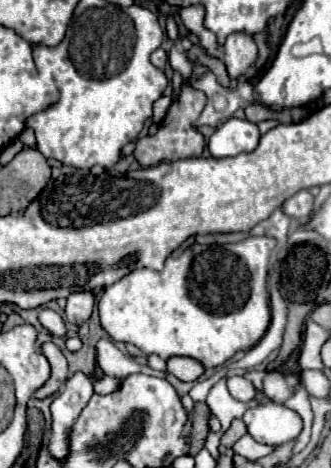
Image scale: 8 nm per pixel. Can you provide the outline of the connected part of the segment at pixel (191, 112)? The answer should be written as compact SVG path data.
M187 85L179 93L179 97L173 101L173 105L169 107L167 117L159 125L157 133L155 135L145 135L145 137L141 137L137 141L137 147L135 147L137 161L143 167L151 167L151 165L157 165L157 163L161 163L165 159L167 161L177 161L177 159L187 159L187 157L201 157L203 147L205 147L205 139L203 139L203 135L197 129L193 129L193 123L201 115L205 103L207 103L205 93L201 93L201 91L197 91L197 89Z

